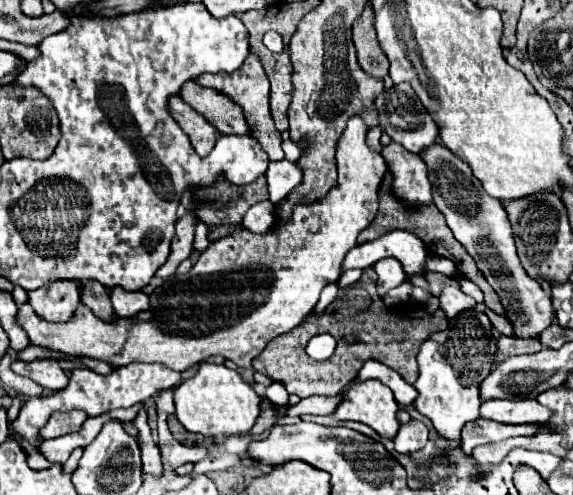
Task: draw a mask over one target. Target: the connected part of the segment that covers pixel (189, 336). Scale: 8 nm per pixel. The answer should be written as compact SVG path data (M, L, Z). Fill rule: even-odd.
M354 117L348 121L336 149L338 161L338 183L328 191L328 195L312 205L296 205L292 219L274 225L268 235L256 235L252 231L240 231L228 239L210 243L210 247L200 255L194 267L184 275L174 275L166 283L154 289L150 295L150 311L136 317L114 317L114 321L102 321L84 303L66 323L50 323L40 315L34 315L30 303L22 303L16 315L16 323L28 333L30 345L40 345L50 351L66 355L84 355L114 367L128 363L162 363L174 371L186 371L188 367L206 361L212 355L222 355L234 361L238 367L252 367L252 359L262 353L262 349L274 337L292 331L304 321L304 317L316 307L320 291L340 279L342 259L356 245L356 237L362 229L370 225L378 211L378 187L386 173L386 161L380 153L374 153L366 145L368 125Z

